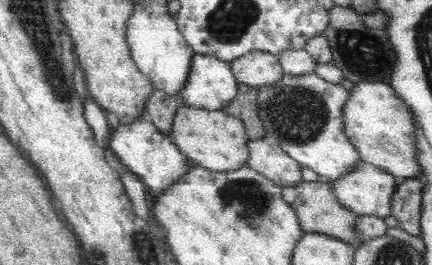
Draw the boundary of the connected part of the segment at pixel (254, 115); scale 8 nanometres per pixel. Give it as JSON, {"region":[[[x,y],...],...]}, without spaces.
{"region":[[[244,84],[239,85],[237,97],[224,110],[243,120],[248,137],[251,140],[267,139],[265,126],[258,106],[259,90]]]}

